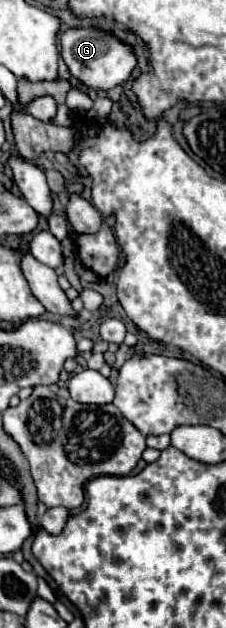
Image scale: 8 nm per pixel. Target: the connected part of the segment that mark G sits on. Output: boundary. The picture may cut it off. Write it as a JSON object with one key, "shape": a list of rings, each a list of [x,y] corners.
{"shape":[[[69,28],[61,36],[61,46],[69,72],[89,88],[109,90],[117,84],[123,84],[137,66],[135,48],[103,28]]]}

